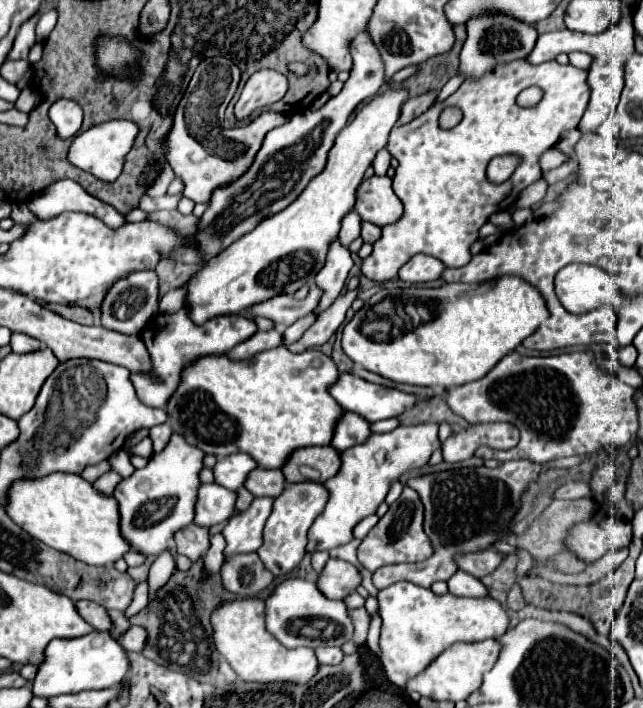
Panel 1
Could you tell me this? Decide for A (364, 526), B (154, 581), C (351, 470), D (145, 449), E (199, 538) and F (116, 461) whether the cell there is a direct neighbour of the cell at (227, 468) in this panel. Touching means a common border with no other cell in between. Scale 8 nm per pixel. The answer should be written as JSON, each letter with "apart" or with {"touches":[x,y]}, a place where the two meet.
{"A":"apart","B":"apart","C":"apart","D":"apart","E":"apart","F":"apart"}

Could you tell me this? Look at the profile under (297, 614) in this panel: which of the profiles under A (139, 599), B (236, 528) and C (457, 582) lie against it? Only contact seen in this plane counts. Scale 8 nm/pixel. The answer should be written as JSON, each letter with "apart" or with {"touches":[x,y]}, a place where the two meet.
{"A":"apart","B":"apart","C":"apart"}

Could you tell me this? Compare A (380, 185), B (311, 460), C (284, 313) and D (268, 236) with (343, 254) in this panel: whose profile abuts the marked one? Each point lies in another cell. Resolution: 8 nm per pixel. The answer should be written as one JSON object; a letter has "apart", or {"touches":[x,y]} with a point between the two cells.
{"A":"apart","B":"apart","C":{"touches":[321,295]},"D":{"touches":[324,257]}}

